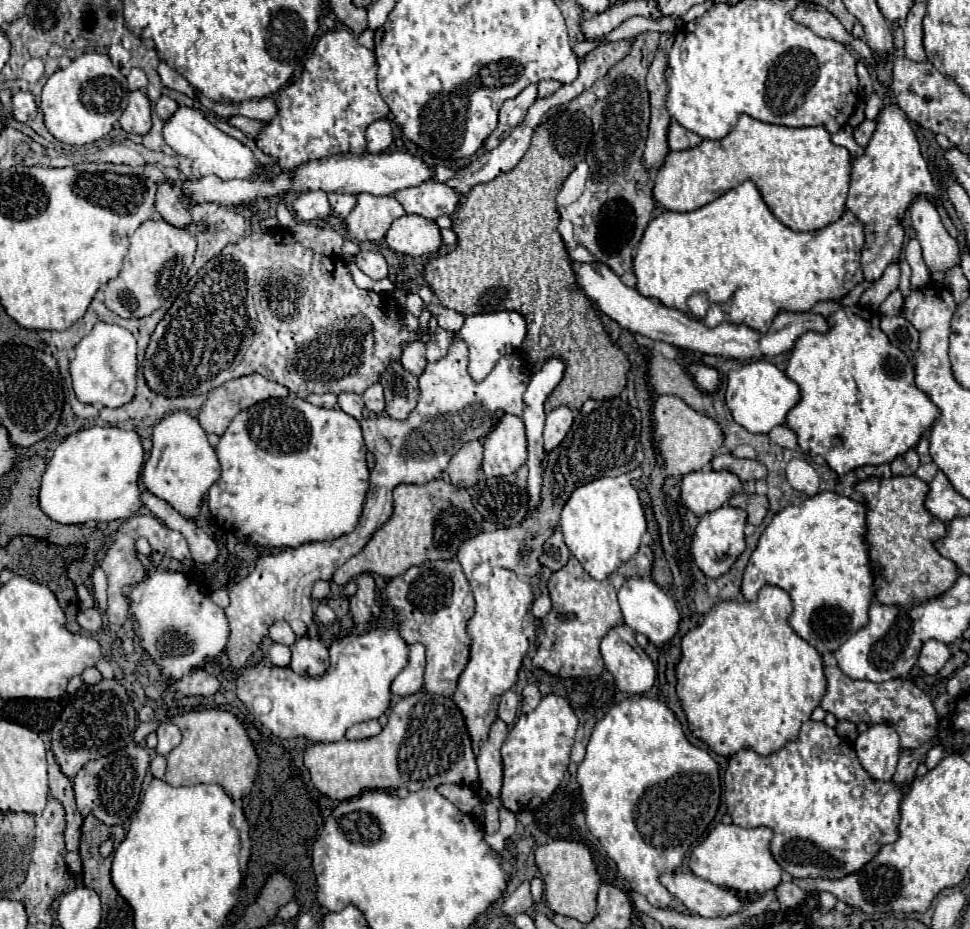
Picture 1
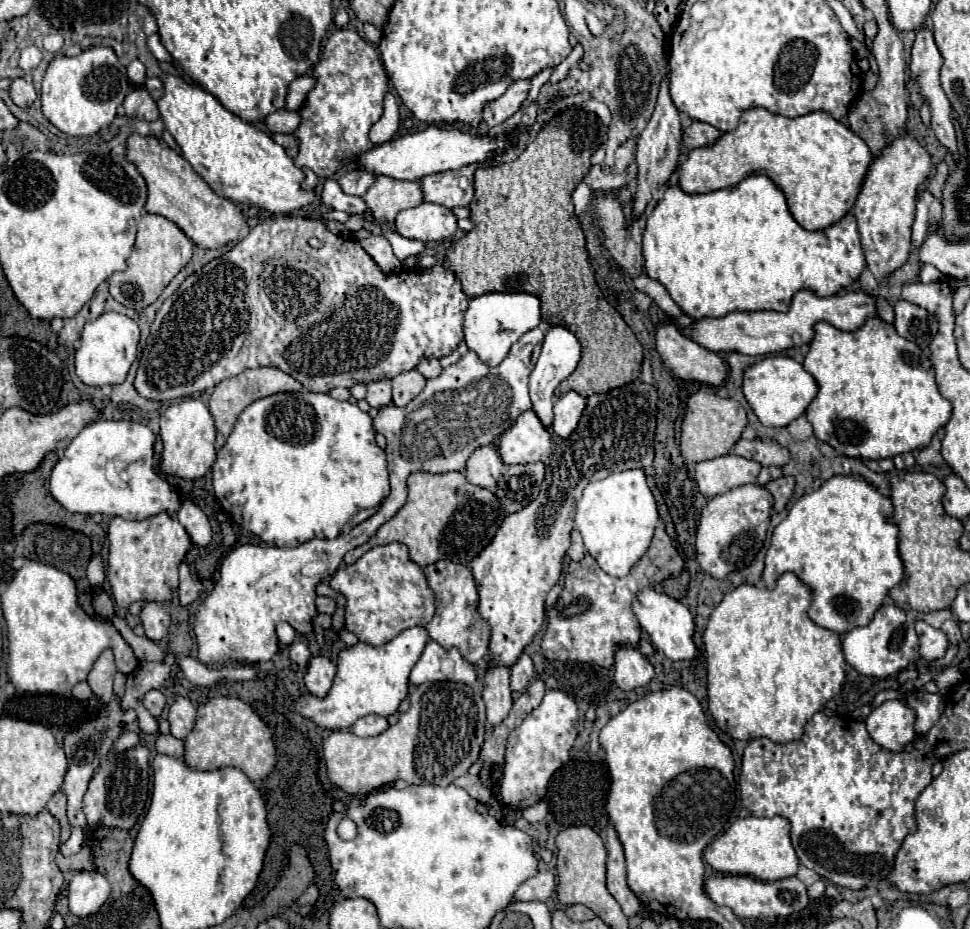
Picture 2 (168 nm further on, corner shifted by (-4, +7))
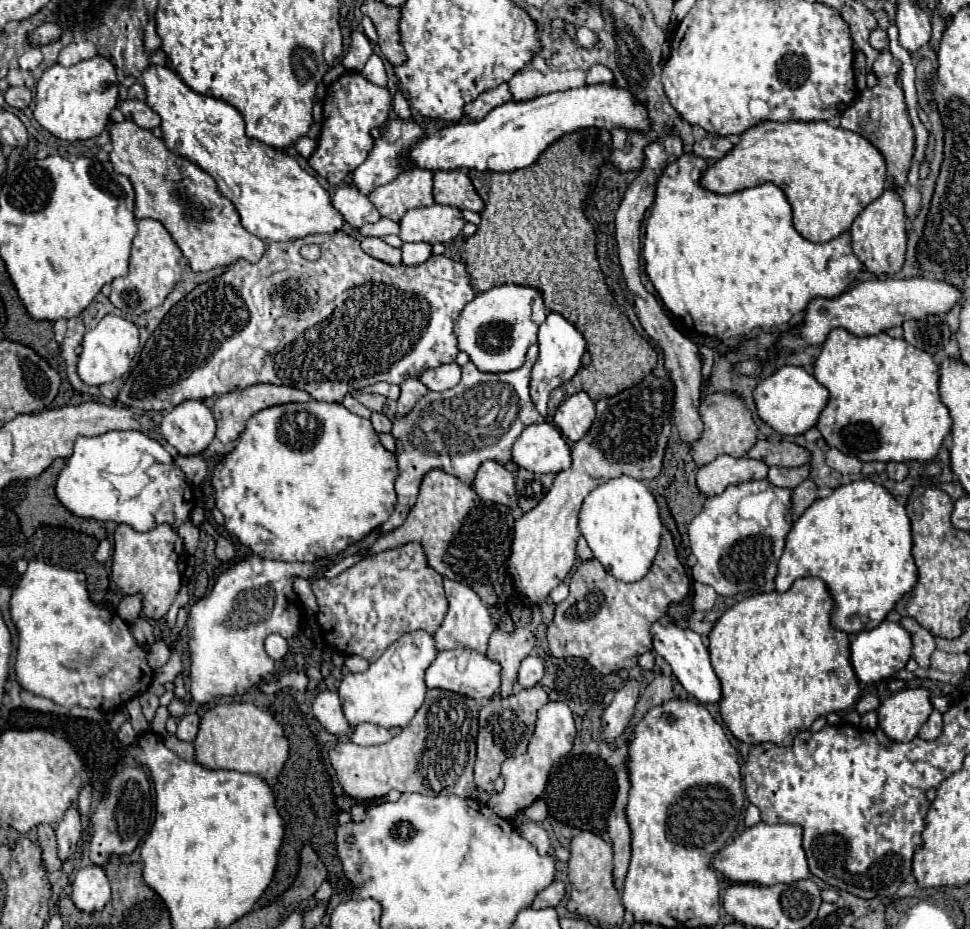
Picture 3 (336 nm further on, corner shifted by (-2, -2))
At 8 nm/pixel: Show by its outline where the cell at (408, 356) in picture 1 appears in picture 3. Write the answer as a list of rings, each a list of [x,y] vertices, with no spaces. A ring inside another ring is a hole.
[[[448,363],[436,369],[428,369],[420,375],[420,381],[430,389],[430,391],[446,391],[460,381],[460,367],[456,363]]]

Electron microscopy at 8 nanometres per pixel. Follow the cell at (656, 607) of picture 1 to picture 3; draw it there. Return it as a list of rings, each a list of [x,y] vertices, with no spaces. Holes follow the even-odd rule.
[[[654,621],[650,627],[654,651],[670,663],[674,677],[682,683],[682,687],[694,695],[700,703],[718,703],[720,701],[720,681],[710,665],[708,649],[702,643],[702,637],[690,629],[682,629],[670,621]]]

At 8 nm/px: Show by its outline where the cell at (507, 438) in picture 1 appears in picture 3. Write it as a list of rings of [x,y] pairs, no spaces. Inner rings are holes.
[[[534,423],[516,439],[512,461],[534,473],[558,473],[570,467],[570,447],[554,425]]]

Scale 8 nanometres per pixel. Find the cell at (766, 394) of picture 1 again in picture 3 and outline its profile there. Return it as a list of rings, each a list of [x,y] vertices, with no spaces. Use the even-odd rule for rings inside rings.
[[[784,365],[778,371],[774,371],[770,377],[762,379],[756,385],[752,397],[758,409],[758,417],[768,427],[772,427],[776,433],[782,433],[782,435],[802,435],[806,429],[816,425],[818,415],[828,401],[828,389],[822,387],[802,367]]]

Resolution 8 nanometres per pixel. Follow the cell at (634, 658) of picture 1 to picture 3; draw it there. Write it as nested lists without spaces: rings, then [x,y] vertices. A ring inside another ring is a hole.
[[[628,679],[624,683],[624,687],[614,693],[612,703],[602,713],[602,727],[604,727],[606,741],[612,743],[618,735],[624,733],[624,729],[634,713],[634,705],[638,701],[638,691],[640,691],[640,683],[636,679]]]

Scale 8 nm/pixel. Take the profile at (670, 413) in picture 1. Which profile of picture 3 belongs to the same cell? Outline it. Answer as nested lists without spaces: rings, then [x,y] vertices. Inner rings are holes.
[[[712,393],[702,399],[698,411],[704,423],[704,431],[702,431],[702,437],[690,445],[692,459],[698,467],[712,463],[718,455],[744,457],[748,449],[756,443],[756,433],[758,433],[756,423],[740,397],[728,395],[728,393]]]

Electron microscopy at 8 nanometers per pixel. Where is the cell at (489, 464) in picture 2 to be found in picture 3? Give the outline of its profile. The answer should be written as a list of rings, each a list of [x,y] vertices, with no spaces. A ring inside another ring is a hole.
[[[486,461],[478,467],[474,479],[474,491],[480,499],[502,503],[514,511],[518,511],[516,503],[516,489],[514,489],[514,475],[500,463]]]

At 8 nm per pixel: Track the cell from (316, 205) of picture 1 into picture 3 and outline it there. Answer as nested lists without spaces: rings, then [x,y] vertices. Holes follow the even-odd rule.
[[[352,185],[338,187],[332,195],[332,205],[352,227],[360,227],[364,223],[376,223],[380,219],[380,213],[370,203],[370,199],[366,195],[360,195]]]

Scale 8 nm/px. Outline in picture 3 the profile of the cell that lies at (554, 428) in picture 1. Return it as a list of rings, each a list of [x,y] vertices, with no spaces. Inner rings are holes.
[[[574,393],[554,413],[554,423],[560,433],[576,443],[586,435],[594,421],[594,401],[586,393]]]

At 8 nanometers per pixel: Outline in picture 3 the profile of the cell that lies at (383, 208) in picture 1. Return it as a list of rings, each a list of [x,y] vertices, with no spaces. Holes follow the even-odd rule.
[[[422,169],[402,171],[398,179],[388,185],[376,187],[368,199],[374,203],[378,213],[386,219],[400,221],[402,215],[416,207],[434,205],[432,199],[432,173]]]

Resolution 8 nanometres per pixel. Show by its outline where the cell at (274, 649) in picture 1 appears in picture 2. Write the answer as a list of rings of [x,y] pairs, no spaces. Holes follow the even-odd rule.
[[[294,642],[294,644],[290,646],[290,658],[292,658],[300,668],[306,668],[308,662],[310,662],[310,658],[312,658],[312,652],[308,650],[306,644]]]

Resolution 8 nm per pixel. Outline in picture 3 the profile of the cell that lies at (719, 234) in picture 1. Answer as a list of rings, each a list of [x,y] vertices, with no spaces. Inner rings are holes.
[[[682,155],[678,161],[670,163],[662,177],[658,179],[658,187],[656,187],[656,201],[654,201],[654,207],[652,207],[652,213],[648,217],[648,223],[646,223],[646,237],[644,237],[644,261],[646,261],[646,273],[652,281],[652,285],[656,287],[658,291],[658,297],[662,299],[664,307],[682,319],[682,323],[688,327],[688,329],[694,329],[702,335],[708,335],[708,337],[714,337],[718,341],[722,341],[726,347],[734,347],[742,337],[750,337],[750,335],[756,335],[760,331],[772,331],[772,329],[782,329],[786,327],[794,315],[802,313],[808,305],[808,301],[812,301],[814,297],[838,297],[842,295],[846,289],[848,289],[848,283],[850,279],[862,269],[862,263],[860,259],[854,255],[852,251],[852,241],[850,241],[850,233],[842,233],[840,237],[834,237],[832,241],[828,243],[812,243],[812,241],[806,241],[802,235],[798,235],[798,231],[792,227],[792,207],[784,195],[784,191],[780,187],[776,187],[774,183],[764,183],[764,185],[758,185],[758,187],[750,187],[750,189],[742,189],[734,195],[716,195],[716,193],[710,193],[706,189],[702,189],[698,185],[700,181],[700,163],[706,163],[704,159],[696,157],[696,155]]]

